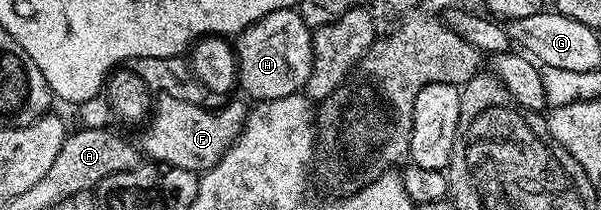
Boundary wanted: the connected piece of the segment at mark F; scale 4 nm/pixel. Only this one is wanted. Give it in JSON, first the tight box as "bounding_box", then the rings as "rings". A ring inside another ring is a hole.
{"bounding_box":[142,97,250,174],"rings":[[[159,97],[151,117],[152,125],[144,136],[142,152],[145,157],[153,156],[153,161],[169,168],[185,168],[188,172],[203,174],[219,162],[226,150],[239,136],[250,111],[243,99],[211,112],[208,106],[178,102],[178,98]]]}

